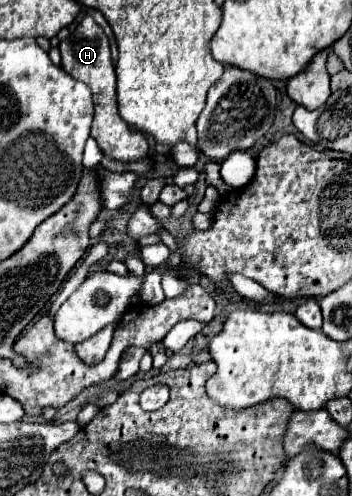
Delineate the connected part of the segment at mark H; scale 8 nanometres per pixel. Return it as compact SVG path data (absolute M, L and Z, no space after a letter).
M84 16L82 24L70 34L66 40L60 42L62 54L62 68L76 80L84 82L94 98L94 124L92 124L92 138L96 138L100 150L114 160L120 162L136 162L148 154L148 138L140 130L130 130L130 126L120 118L118 104L116 104L116 72L110 56L110 42L104 30L94 22L92 16Z

